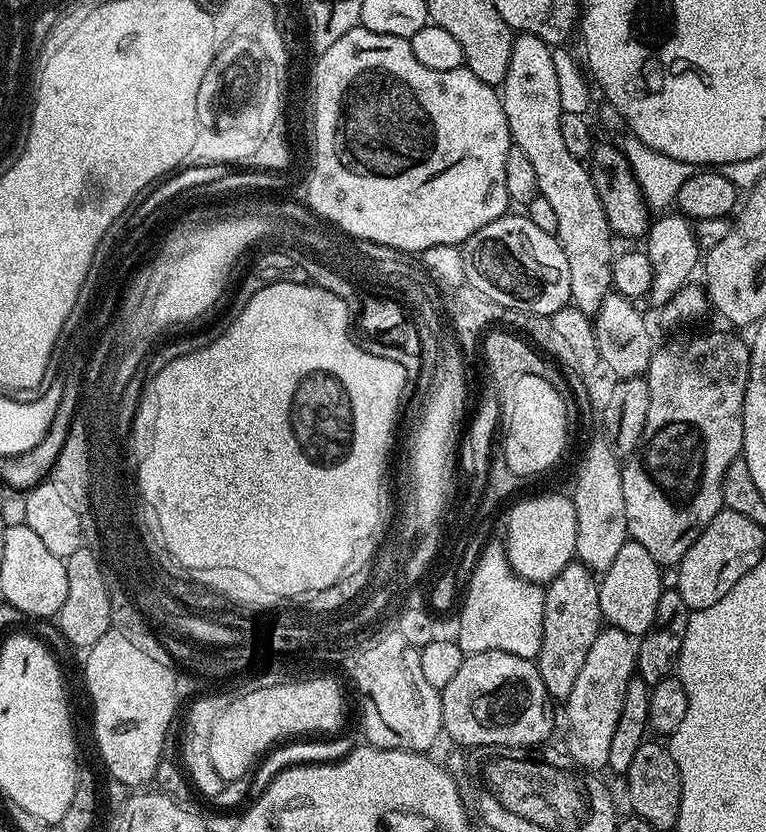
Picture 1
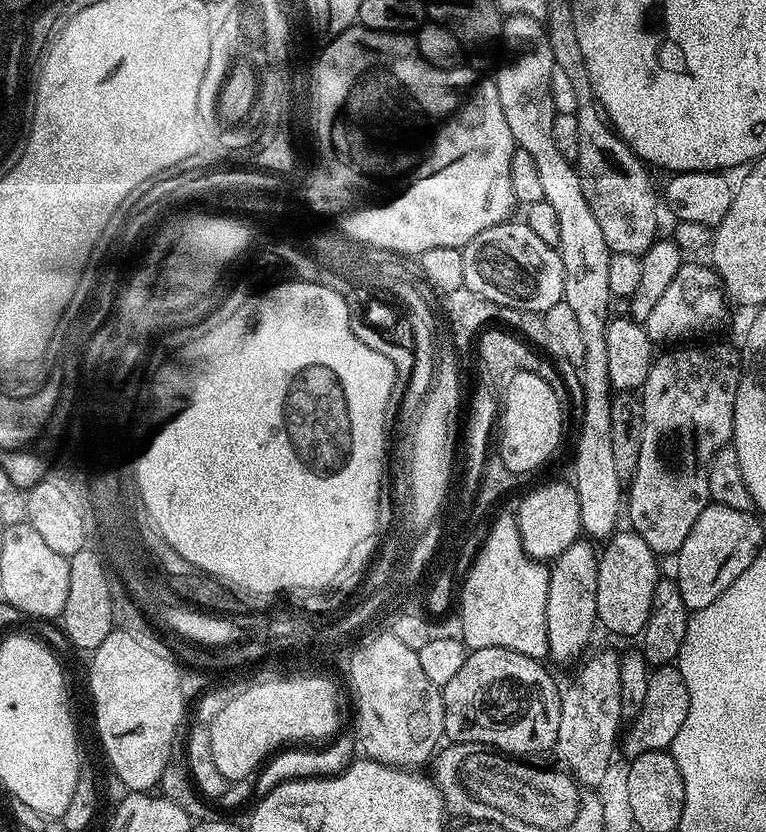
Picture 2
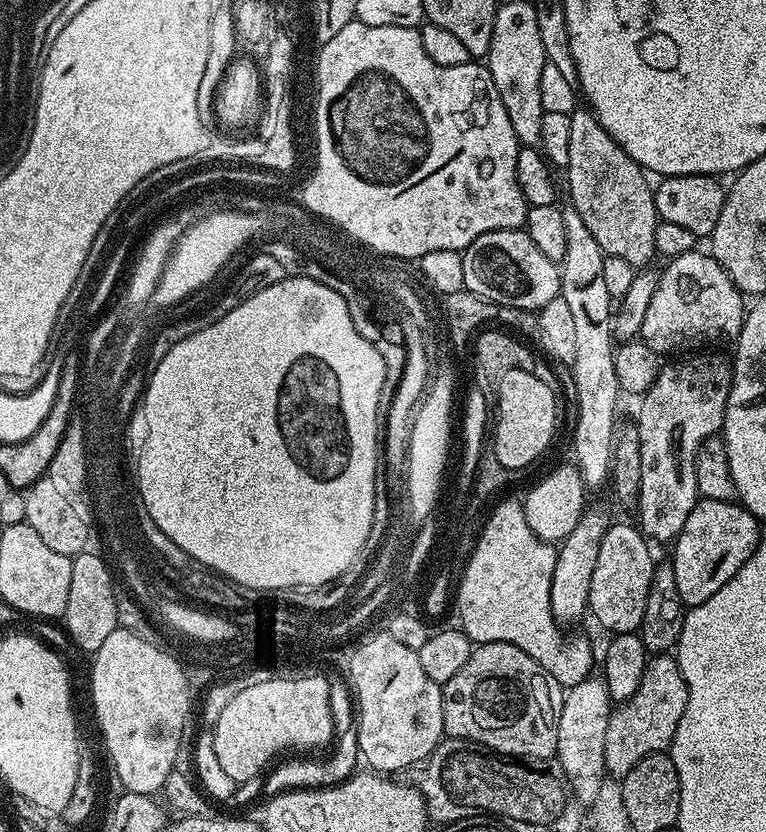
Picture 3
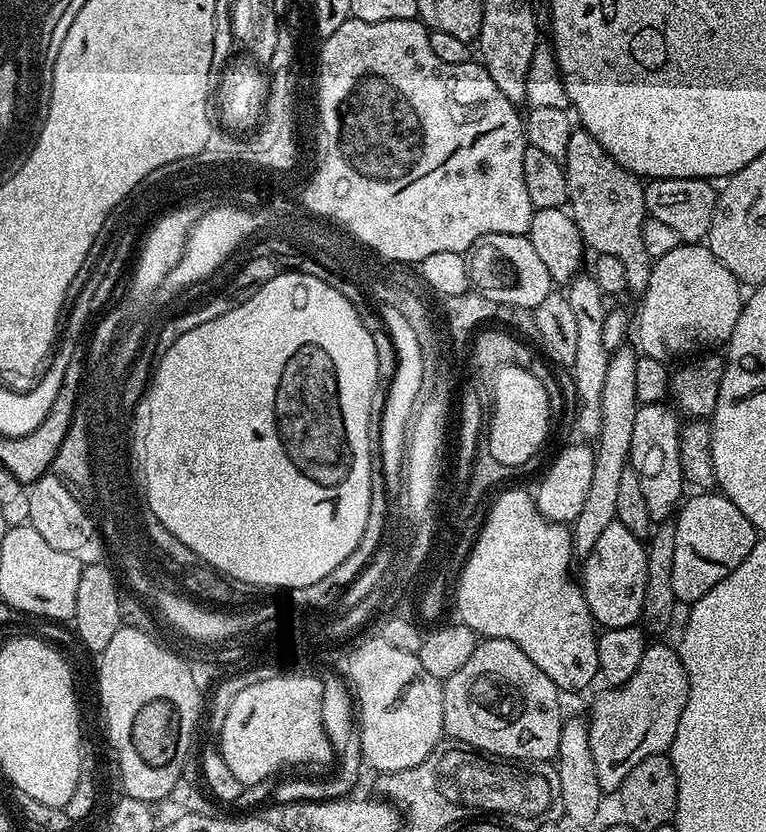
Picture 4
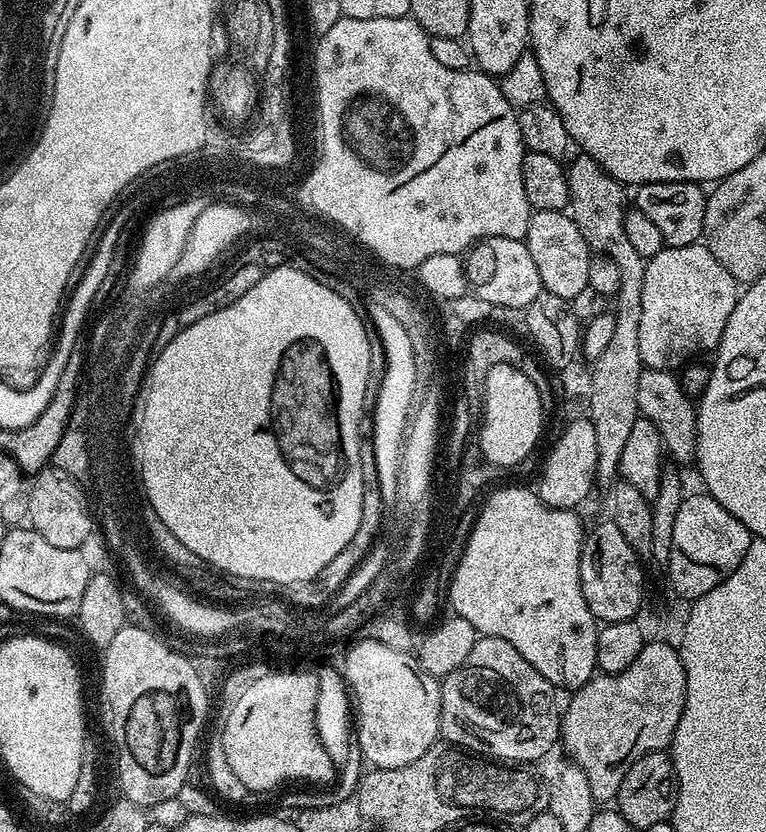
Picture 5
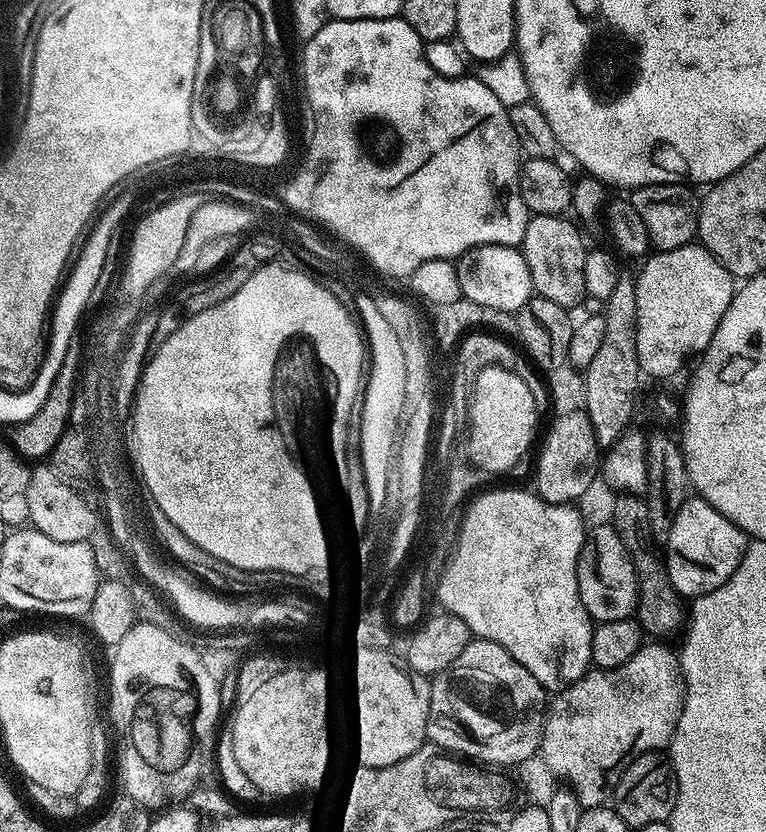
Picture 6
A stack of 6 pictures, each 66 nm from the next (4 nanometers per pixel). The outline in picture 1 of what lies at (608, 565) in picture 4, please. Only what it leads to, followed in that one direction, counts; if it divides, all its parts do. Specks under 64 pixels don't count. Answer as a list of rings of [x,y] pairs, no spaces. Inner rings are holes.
[[[628,539],[618,550],[614,562],[599,577],[600,605],[604,615],[604,624],[609,628],[617,628],[633,638],[639,638],[649,632],[656,623],[658,598],[666,591],[666,584],[660,577],[661,565],[650,558],[646,546],[638,541]]]

